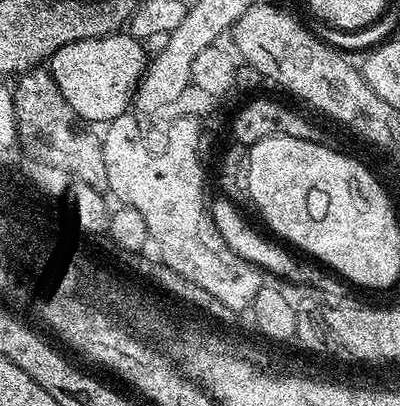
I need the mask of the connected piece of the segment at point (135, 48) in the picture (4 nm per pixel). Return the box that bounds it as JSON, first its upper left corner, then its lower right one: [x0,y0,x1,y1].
[50,30,146,122]

